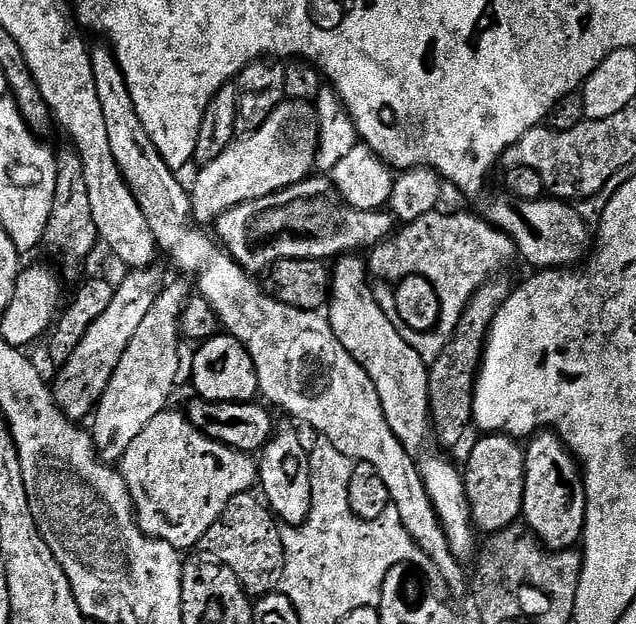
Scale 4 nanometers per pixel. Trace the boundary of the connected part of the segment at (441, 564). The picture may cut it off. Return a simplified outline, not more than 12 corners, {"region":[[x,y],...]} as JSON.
{"region":[[109,47],[112,158],[157,247],[252,358],[259,393],[388,486],[443,585],[468,572],[372,378],[321,311],[284,306],[192,221]]}

